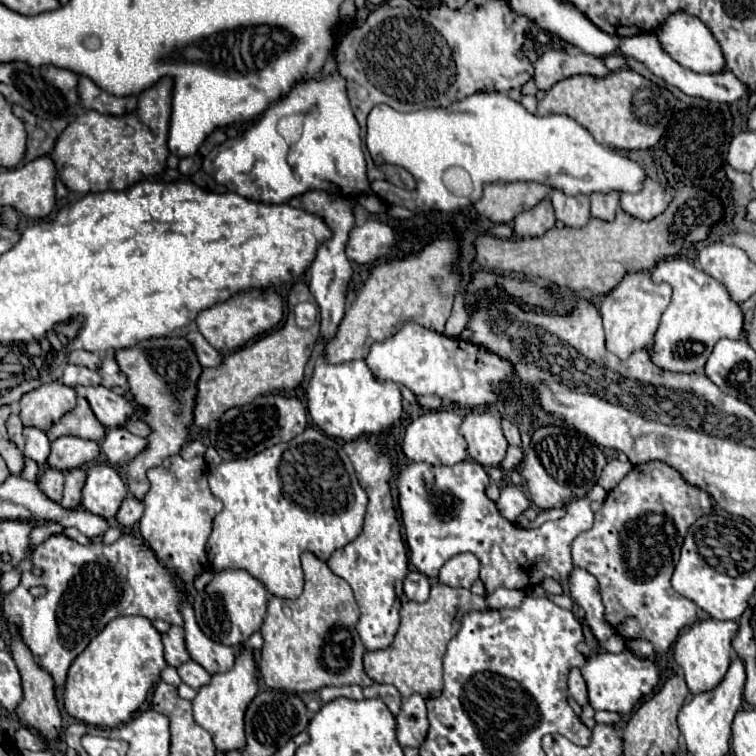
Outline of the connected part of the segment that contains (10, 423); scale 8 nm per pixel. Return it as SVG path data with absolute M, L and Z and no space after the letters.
M14 405L14 413L8 417L8 421L6 421L6 427L8 427L8 435L10 435L10 439L12 439L12 443L22 451L24 449L24 437L22 437L22 421L20 421L20 417L18 417L18 407Z

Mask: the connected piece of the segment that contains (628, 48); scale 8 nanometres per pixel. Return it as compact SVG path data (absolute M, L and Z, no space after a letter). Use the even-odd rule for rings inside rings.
M640 33L640 35L632 35L632 37L622 37L620 39L620 51L622 55L634 57L636 61L644 63L656 77L662 77L666 83L678 87L682 93L690 95L690 97L700 97L706 101L716 101L716 103L732 103L742 99L748 93L748 87L744 87L744 83L740 79L736 79L736 75L732 75L732 71L722 69L718 73L694 73L682 65L678 65L658 43L656 35L652 33Z

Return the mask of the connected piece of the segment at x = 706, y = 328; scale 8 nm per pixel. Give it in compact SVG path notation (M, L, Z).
M664 259L652 269L654 283L668 283L672 287L672 301L662 315L662 323L654 335L650 345L652 361L664 371L680 371L680 373L694 373L704 367L712 347L718 339L742 339L742 311L740 305L730 299L726 289L712 279L710 275L702 273L694 265L682 259Z

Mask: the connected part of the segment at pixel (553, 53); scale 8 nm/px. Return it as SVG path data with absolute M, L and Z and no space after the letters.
M550 49L536 61L536 87L548 91L554 83L580 73L604 77L608 69L600 57L592 57L586 53L570 55L566 51Z

